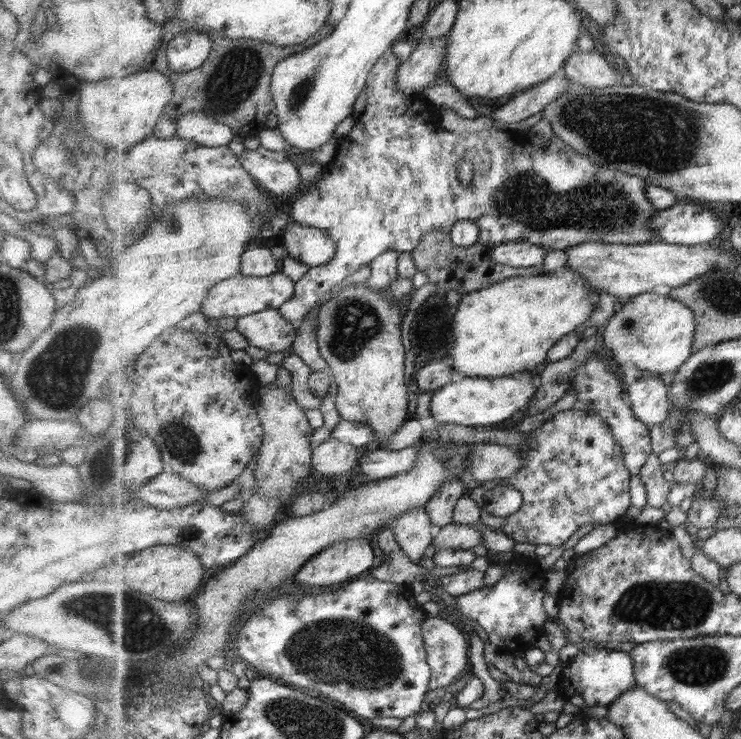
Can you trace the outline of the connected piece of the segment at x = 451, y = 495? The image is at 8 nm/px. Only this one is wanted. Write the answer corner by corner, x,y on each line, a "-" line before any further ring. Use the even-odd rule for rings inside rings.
454,478
446,482
445,487
439,488
434,499
426,505
426,510
437,530
453,524
453,510
457,500
468,491
468,482

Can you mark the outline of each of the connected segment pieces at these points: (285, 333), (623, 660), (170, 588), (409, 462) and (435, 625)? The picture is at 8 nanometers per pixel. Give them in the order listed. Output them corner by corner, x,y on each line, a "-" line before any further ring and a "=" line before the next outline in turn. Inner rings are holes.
269,308
237,319
237,330
244,334
253,346
269,353
282,353
291,349
297,335
297,324
289,322
279,309
=
591,648
579,652
574,659
563,668
557,682
558,692
567,700
571,696
581,696
587,706
607,706
613,704
627,690
635,688
635,661
630,653
620,648
=
158,545
135,553
135,556
131,558
127,566
127,584
159,600
183,601
188,598
189,594
198,592
202,587
201,584
205,580
205,569
201,558
195,552
185,547
=
412,446
402,451
378,448
360,459
360,469
370,481
392,478
409,472
419,460
421,447
=
427,617
422,633
432,668
430,690
445,688
469,671
469,640
460,625
447,617

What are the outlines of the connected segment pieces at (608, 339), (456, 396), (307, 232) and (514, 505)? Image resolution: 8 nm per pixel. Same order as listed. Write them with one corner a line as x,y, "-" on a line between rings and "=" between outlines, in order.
647,292
634,297
621,307
610,318
603,332
603,343
612,352
612,358
621,366
624,362
632,362
642,372
672,373
678,371
691,358
694,353
695,332
697,332
698,320
695,311
685,303
671,296
663,296
657,292
=
533,373
509,375
494,379
465,377
458,382
447,383
434,392
429,406
435,424
439,426
462,424
463,426
490,427
491,424
508,424
515,412
523,410
537,394
=
291,221
281,235
289,256
310,267
327,264
338,251
334,237
321,228
=
500,485
484,494
484,512
495,517
509,517
521,510
523,494
513,486

